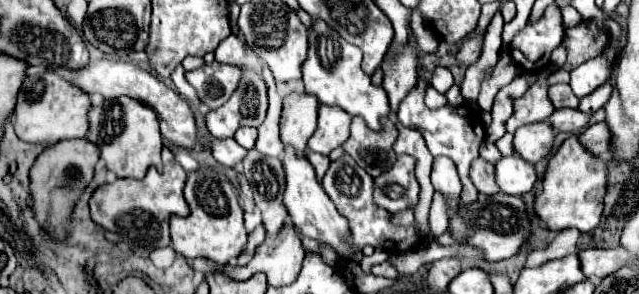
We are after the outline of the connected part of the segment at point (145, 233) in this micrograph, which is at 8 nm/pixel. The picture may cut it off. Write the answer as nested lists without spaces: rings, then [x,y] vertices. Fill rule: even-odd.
[[[168,148],[162,150],[162,172],[150,168],[142,180],[114,180],[112,184],[104,184],[96,188],[90,198],[90,214],[92,220],[104,230],[118,236],[118,246],[136,256],[148,256],[156,248],[164,248],[170,244],[170,214],[188,214],[188,204],[182,196],[182,188],[186,182],[186,172],[174,160]]]

